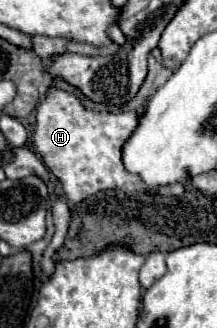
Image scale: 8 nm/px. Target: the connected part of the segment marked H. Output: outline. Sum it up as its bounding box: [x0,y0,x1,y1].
[33,89,143,205]

